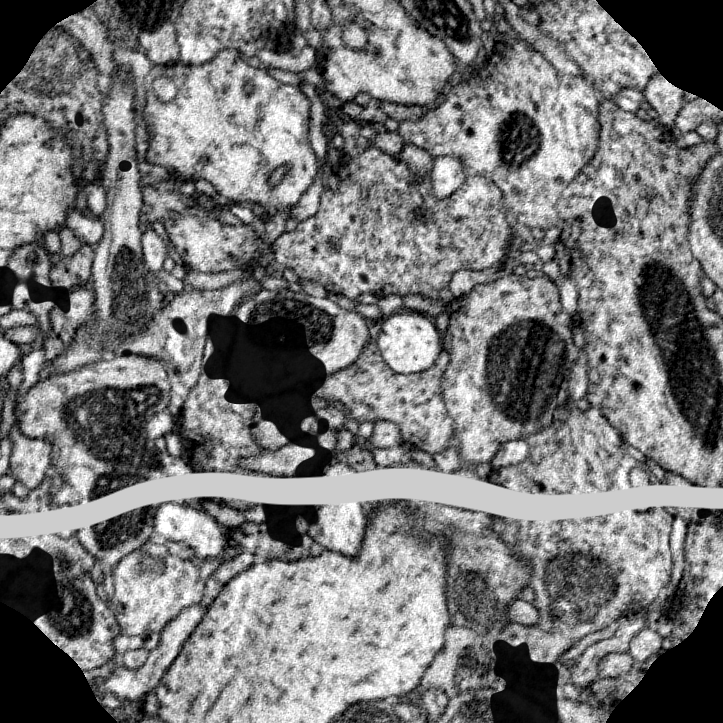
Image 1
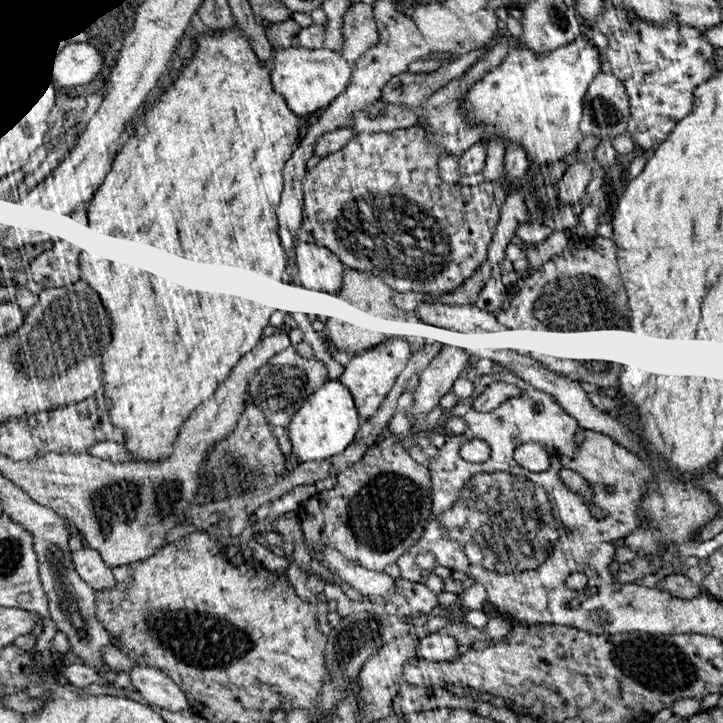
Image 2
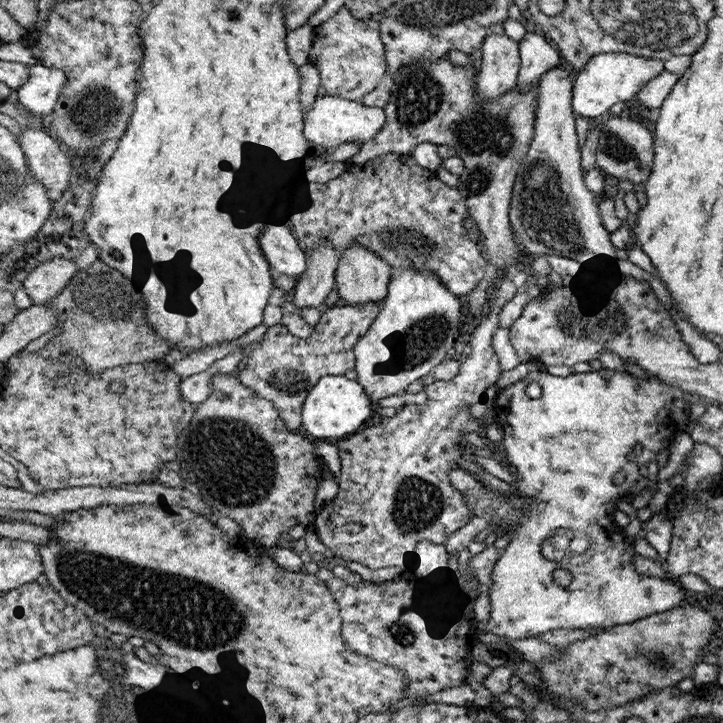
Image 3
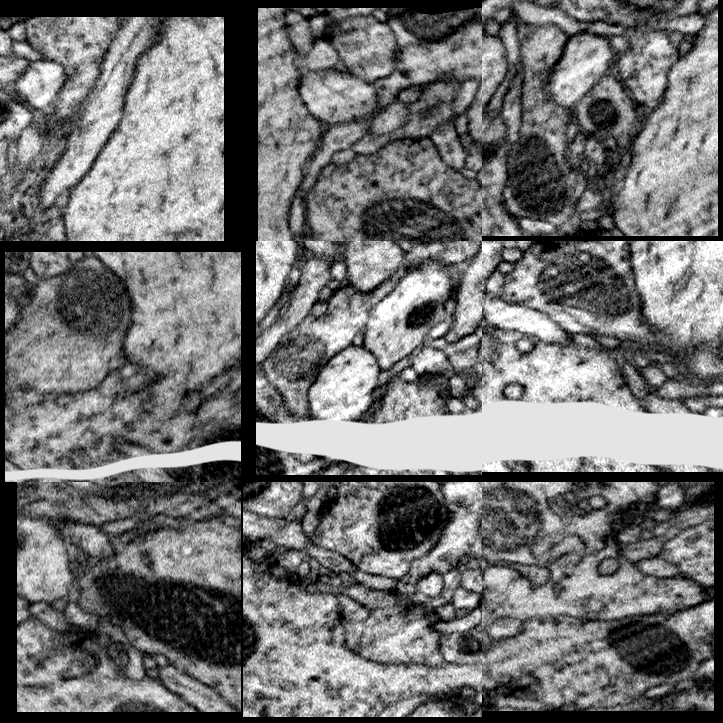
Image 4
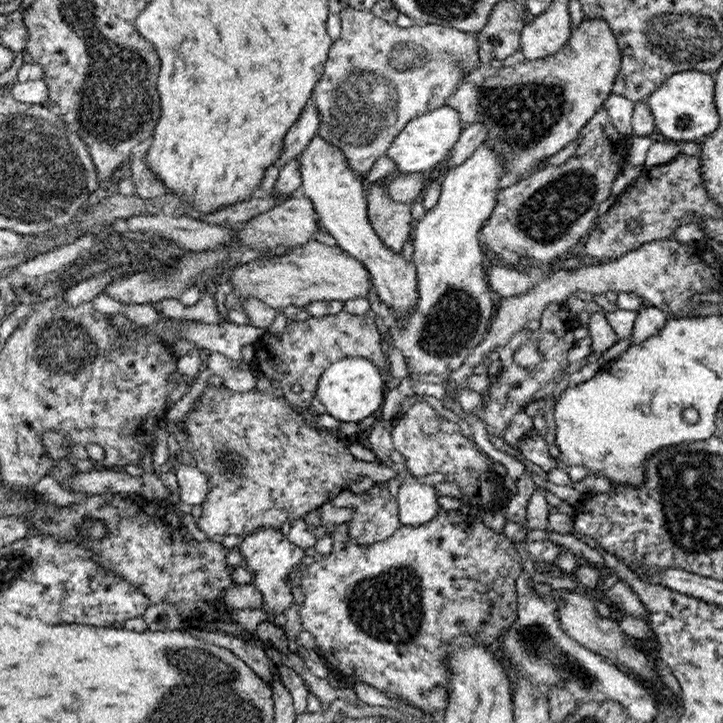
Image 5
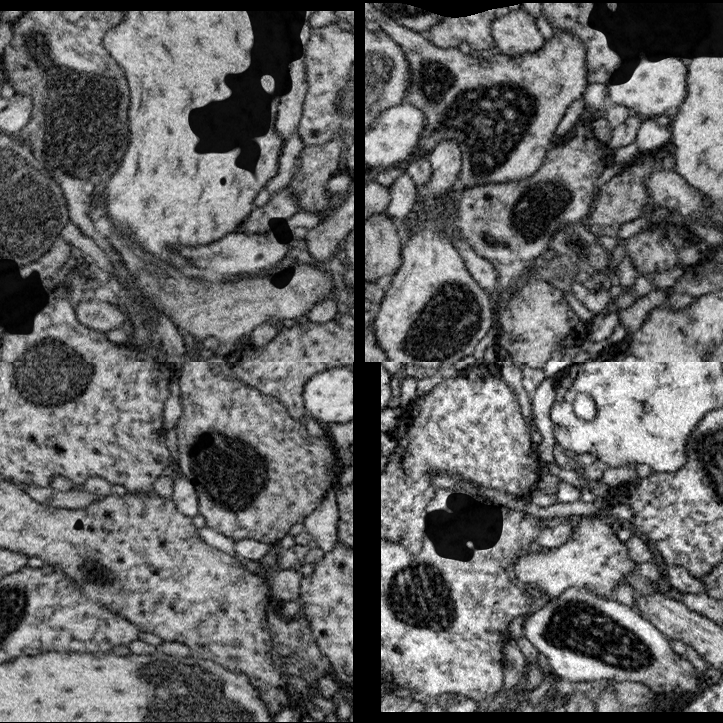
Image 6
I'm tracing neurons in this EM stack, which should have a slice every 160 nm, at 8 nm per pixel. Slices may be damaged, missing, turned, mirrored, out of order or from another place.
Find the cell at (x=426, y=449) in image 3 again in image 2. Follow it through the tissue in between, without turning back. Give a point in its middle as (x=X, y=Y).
(x=377, y=512)

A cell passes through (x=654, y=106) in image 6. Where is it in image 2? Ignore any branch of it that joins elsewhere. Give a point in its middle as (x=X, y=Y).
(x=537, y=100)

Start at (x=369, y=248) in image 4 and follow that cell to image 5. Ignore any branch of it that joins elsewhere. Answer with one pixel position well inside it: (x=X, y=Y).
(x=391, y=220)

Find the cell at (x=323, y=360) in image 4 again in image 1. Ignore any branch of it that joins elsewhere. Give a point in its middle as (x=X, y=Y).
(x=370, y=390)

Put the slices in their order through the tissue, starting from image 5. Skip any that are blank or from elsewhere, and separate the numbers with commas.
5, 6, 1, 3, 4, 2

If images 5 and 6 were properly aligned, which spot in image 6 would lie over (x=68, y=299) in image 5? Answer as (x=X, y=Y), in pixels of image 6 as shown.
(x=56, y=333)

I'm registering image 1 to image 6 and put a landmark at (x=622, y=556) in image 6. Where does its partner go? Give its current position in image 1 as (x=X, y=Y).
(x=344, y=29)

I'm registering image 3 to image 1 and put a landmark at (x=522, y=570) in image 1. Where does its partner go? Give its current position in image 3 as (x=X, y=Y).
(x=109, y=342)

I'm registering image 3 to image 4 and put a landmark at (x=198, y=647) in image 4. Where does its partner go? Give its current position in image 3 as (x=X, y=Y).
(x=180, y=635)

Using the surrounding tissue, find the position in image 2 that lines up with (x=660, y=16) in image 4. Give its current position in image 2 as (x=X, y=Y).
(x=668, y=33)

